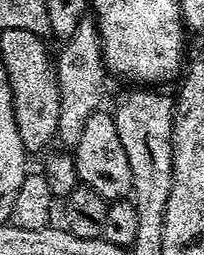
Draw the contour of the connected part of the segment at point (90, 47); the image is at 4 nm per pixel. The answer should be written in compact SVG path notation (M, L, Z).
M82 19L76 34L67 37L63 44L65 46L59 58L57 56L54 68L56 94L61 99L57 139L66 145L66 148L72 148L80 140L84 123L101 107L100 100L106 71L102 60L101 40L93 19Z

